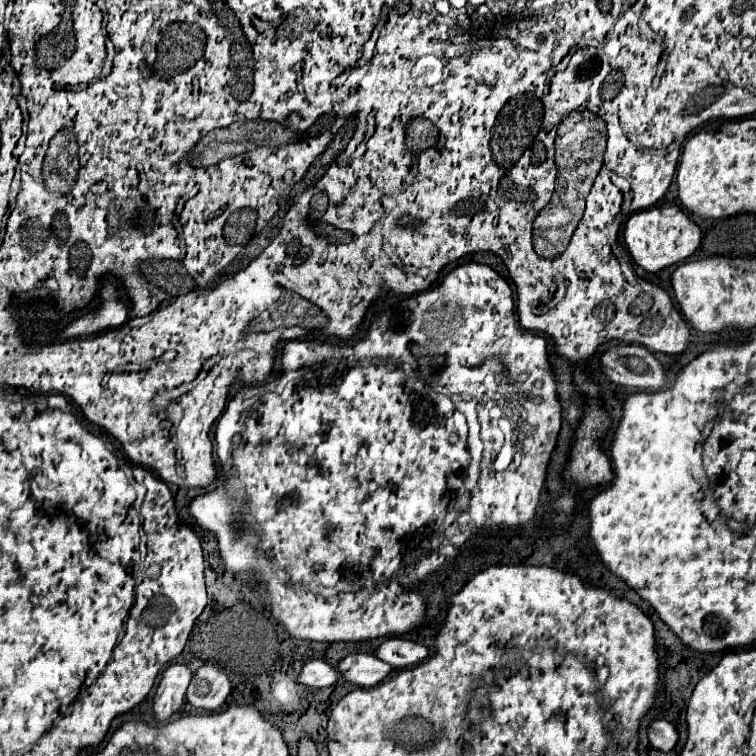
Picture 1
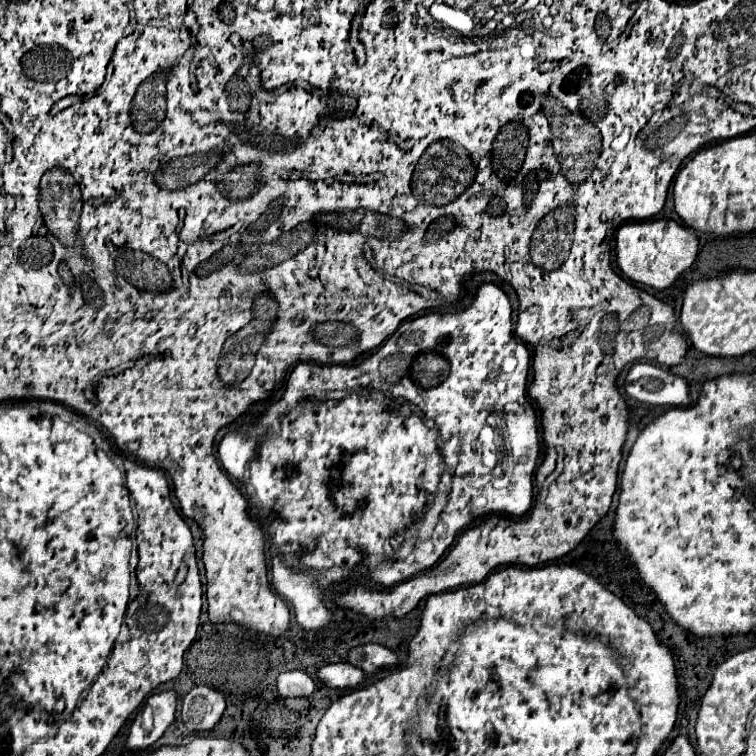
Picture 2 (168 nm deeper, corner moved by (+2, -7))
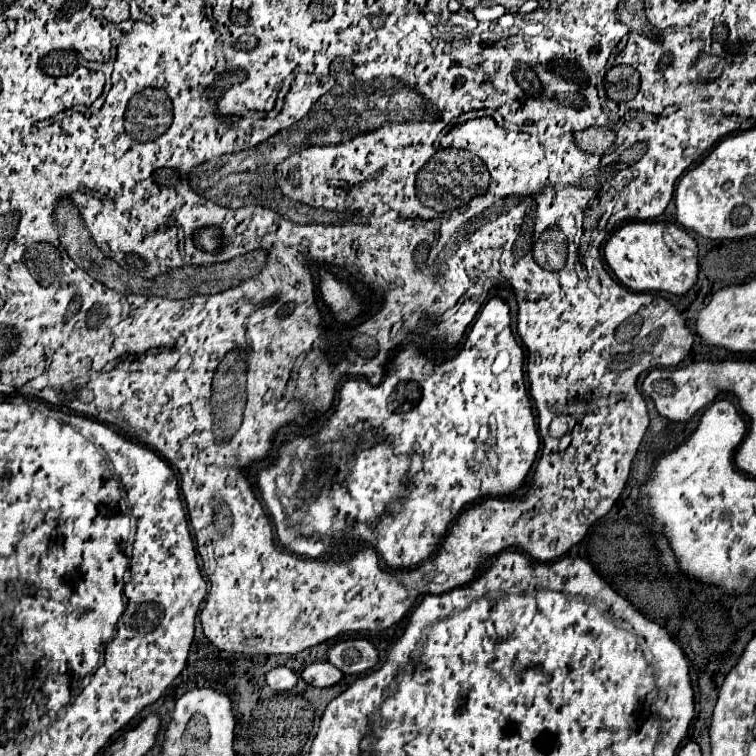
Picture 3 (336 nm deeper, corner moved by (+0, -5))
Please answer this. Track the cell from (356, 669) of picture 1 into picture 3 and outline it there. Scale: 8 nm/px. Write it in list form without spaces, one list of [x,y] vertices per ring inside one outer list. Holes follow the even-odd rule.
[[[313,662],[309,666],[303,668],[301,672],[301,678],[307,682],[307,684],[313,684],[313,686],[333,686],[337,682],[343,680],[345,674],[341,674],[339,668],[335,668],[333,664],[329,662]]]

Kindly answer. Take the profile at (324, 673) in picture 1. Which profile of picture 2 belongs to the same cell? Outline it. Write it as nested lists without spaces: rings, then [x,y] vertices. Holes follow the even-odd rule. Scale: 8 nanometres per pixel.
[[[291,670],[291,672],[279,674],[275,678],[275,686],[283,698],[309,696],[315,690],[315,680],[309,674],[305,674],[303,670]]]

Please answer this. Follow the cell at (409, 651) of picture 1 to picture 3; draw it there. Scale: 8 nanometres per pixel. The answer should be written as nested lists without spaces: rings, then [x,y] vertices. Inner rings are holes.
[[[365,638],[341,640],[327,652],[327,660],[345,674],[361,674],[377,666],[379,652]]]

